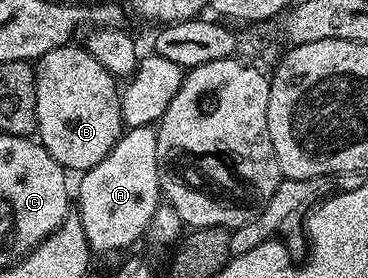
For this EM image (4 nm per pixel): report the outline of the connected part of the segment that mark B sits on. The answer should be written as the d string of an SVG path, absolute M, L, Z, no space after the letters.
M81 45L56 46L52 52L36 62L36 112L38 113L38 128L36 131L37 141L43 148L67 171L85 172L90 170L108 152L112 152L114 145L124 133L122 124L122 99L120 86L115 75L108 73Z

